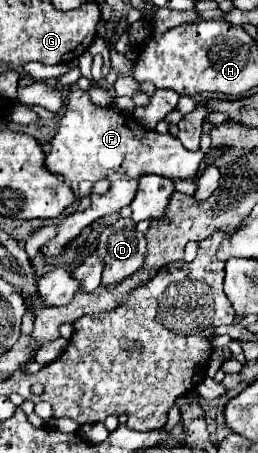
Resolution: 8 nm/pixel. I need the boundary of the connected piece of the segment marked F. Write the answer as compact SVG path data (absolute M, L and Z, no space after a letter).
M71 84L69 96L65 102L65 110L59 120L59 130L53 136L53 140L49 142L49 154L47 154L45 166L49 168L49 172L57 174L65 182L83 182L83 180L99 182L103 178L109 182L115 182L115 180L133 180L143 174L157 174L157 176L167 176L171 180L183 180L183 178L195 178L205 160L207 160L205 152L201 152L201 150L191 152L191 150L183 148L181 140L171 134L159 134L155 130L141 128L133 120L131 114L119 114L113 108L95 106L85 90L81 90L77 84Z

